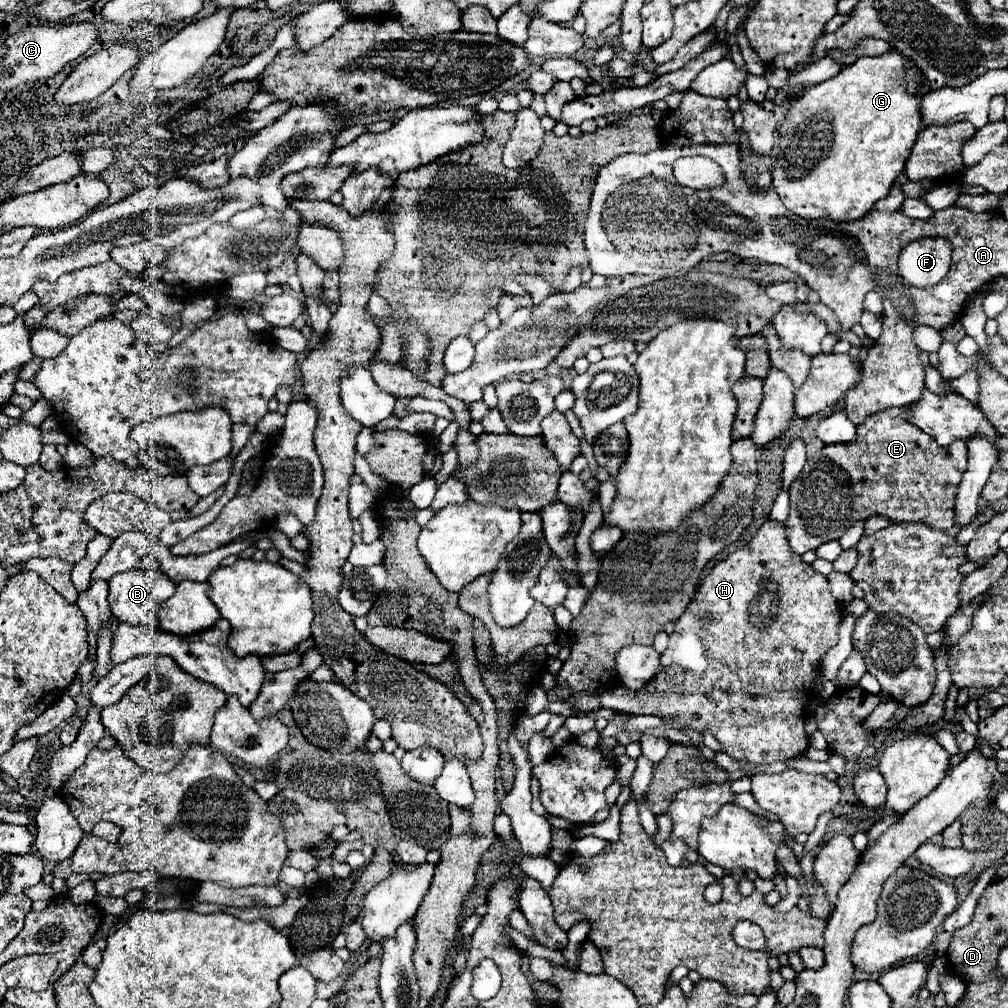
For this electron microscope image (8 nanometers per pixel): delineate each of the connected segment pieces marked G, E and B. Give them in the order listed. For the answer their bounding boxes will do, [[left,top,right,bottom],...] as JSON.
[[772,50,922,220],[786,408,968,554],[108,568,176,628]]

